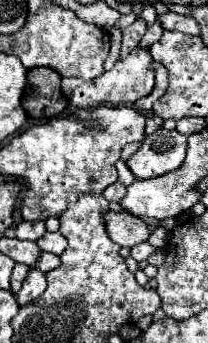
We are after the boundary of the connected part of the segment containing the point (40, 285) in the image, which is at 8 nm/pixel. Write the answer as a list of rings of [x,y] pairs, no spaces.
[[[30,268],[28,276],[26,276],[24,282],[22,282],[22,290],[16,294],[16,300],[18,300],[20,306],[30,304],[30,302],[36,300],[44,290],[46,290],[44,272],[38,270],[38,268]]]

